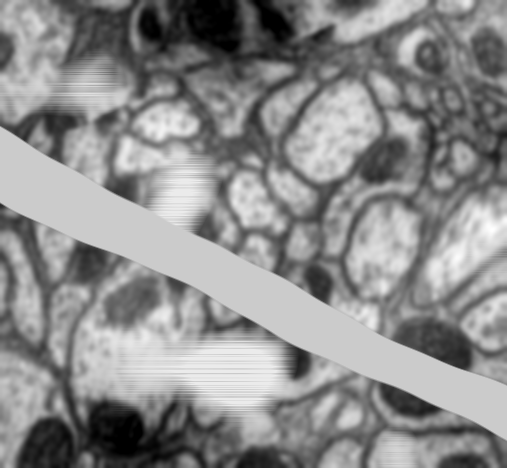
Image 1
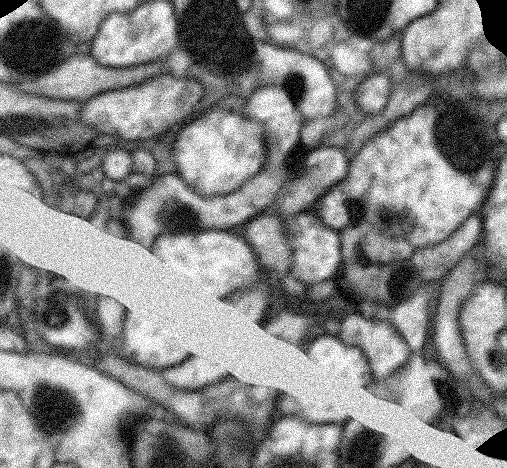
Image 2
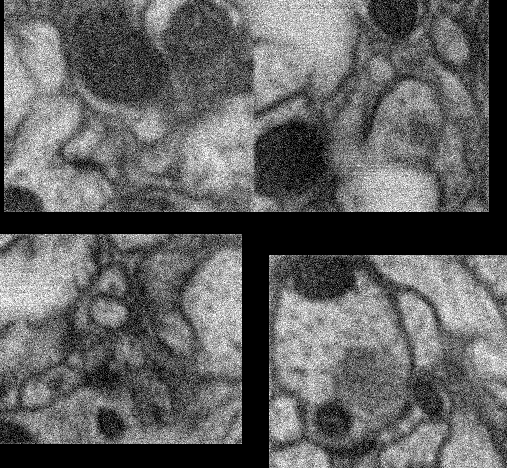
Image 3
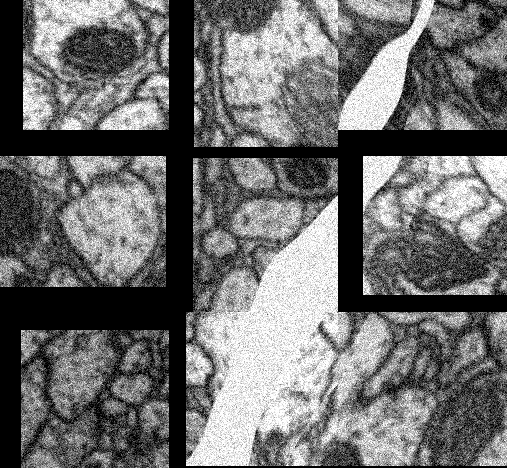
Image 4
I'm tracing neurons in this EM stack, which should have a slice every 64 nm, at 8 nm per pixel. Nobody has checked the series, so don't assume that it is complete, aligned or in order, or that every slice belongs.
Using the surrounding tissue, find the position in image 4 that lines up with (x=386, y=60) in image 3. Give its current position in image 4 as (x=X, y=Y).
(x=99, y=94)

